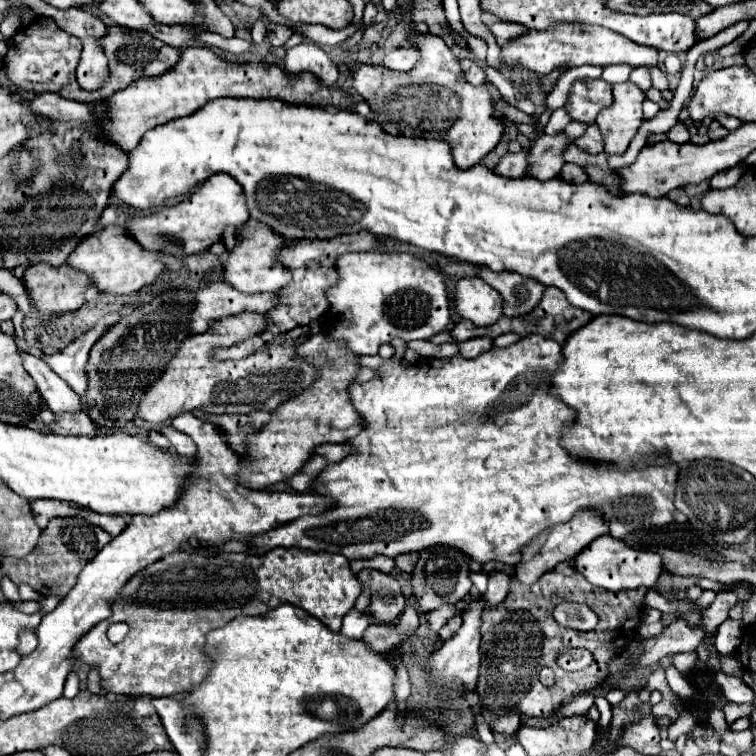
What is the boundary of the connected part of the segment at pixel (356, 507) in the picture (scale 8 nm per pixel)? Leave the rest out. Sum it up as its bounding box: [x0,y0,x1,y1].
[231,334,677,564]

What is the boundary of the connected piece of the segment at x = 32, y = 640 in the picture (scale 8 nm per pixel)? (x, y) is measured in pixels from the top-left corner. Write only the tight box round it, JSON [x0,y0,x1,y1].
[17,630,37,656]

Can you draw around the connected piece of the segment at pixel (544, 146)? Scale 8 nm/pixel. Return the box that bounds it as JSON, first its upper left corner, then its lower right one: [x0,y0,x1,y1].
[527,134,571,180]

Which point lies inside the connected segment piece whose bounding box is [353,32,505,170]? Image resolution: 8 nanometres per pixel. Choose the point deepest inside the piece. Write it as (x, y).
(403, 103)

